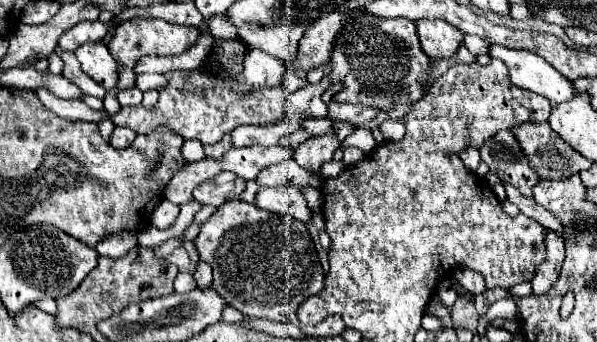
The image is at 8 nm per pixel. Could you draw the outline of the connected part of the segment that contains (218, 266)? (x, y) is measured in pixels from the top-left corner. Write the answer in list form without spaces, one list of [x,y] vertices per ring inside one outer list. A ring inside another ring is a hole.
[[[226,201],[216,213],[200,227],[198,237],[194,239],[198,255],[210,263],[214,271],[212,287],[218,291],[226,305],[238,309],[248,317],[268,317],[276,321],[284,321],[292,315],[294,325],[298,325],[298,307],[312,295],[320,293],[324,287],[324,269],[318,261],[318,253],[310,239],[306,225],[288,215],[270,213],[258,209],[256,205],[242,201]]]

